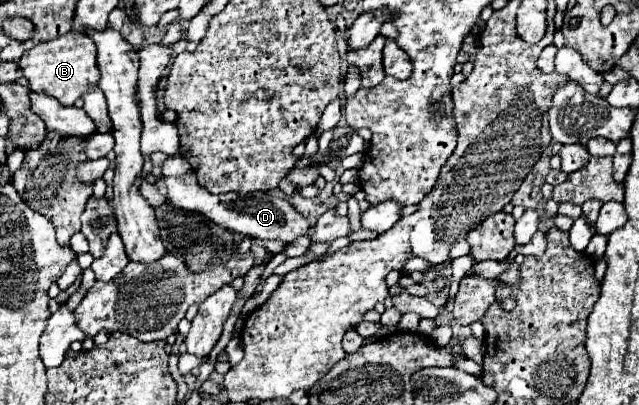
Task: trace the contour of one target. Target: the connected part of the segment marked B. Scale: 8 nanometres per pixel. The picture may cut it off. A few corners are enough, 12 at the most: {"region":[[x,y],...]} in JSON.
{"region":[[72,30],[18,60],[28,88],[74,106],[98,86],[96,44]]}

